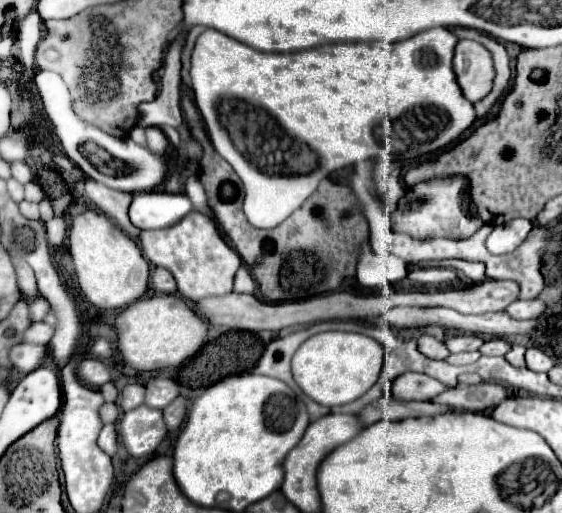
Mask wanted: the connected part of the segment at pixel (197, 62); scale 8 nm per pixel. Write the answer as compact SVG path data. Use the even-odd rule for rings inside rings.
M206 28L198 36L192 52L190 76L194 100L212 144L244 182L244 212L250 224L256 228L276 228L282 224L304 204L322 178L338 168L362 162L368 154L370 140L382 140L382 144L392 150L394 160L420 158L458 140L474 124L476 110L474 104L464 98L452 70L456 44L458 38L448 28L432 28L404 42L326 44L302 52L274 54L258 52L218 30ZM222 134L228 134L232 144L222 144Z

